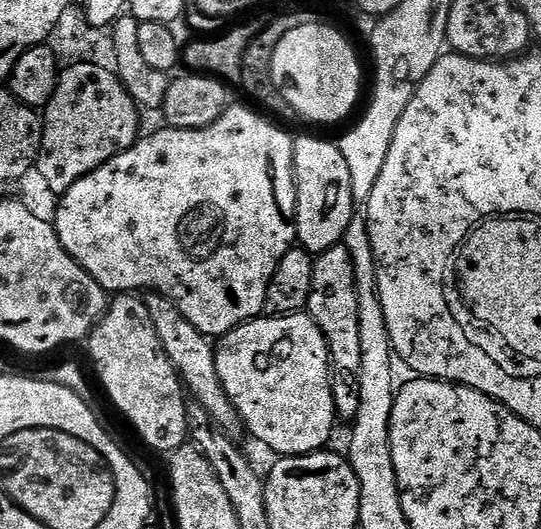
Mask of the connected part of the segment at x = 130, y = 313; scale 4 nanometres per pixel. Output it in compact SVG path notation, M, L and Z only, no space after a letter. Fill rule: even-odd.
M139 295L116 296L91 330L89 344L102 392L107 392L112 403L131 420L140 439L164 455L183 448L189 437L189 401L179 374L161 347L153 319L149 319L146 300Z

